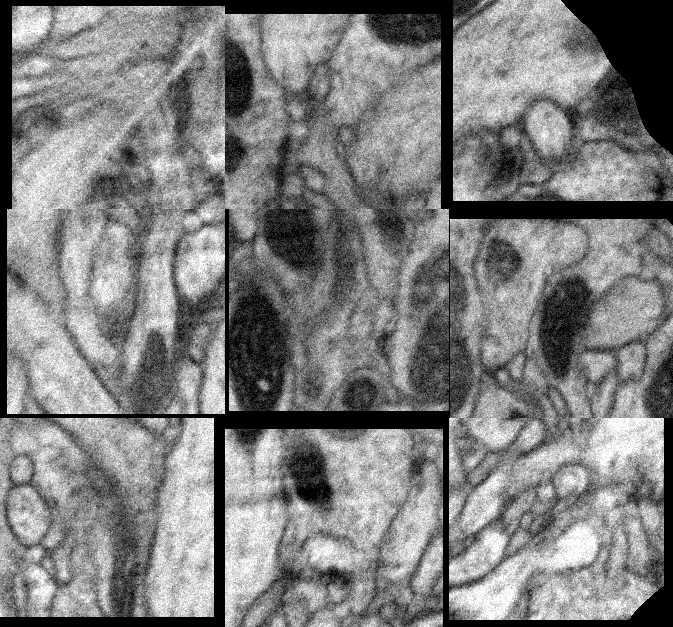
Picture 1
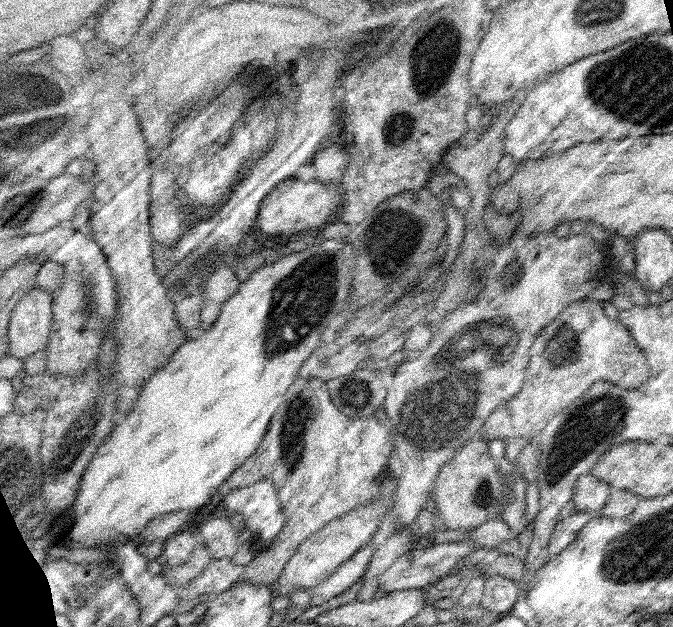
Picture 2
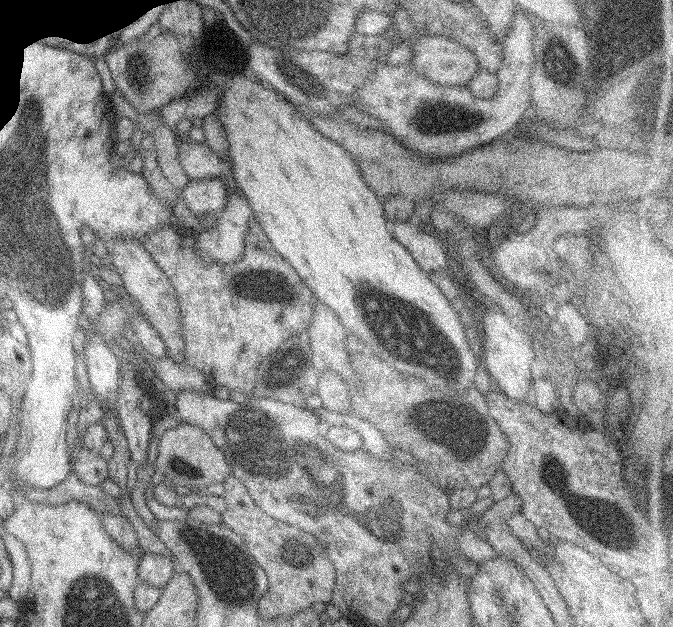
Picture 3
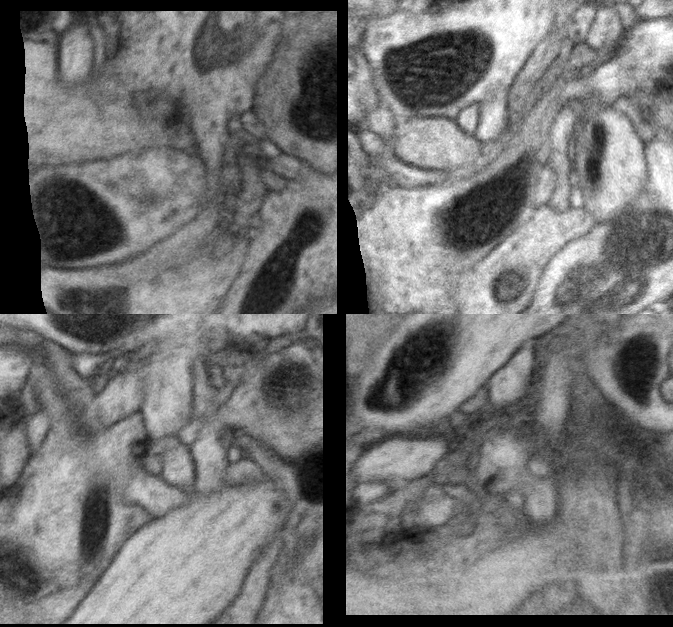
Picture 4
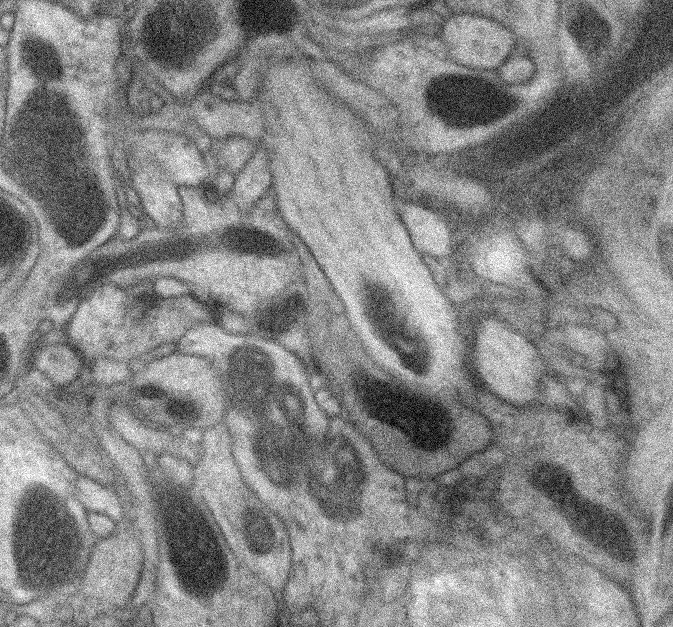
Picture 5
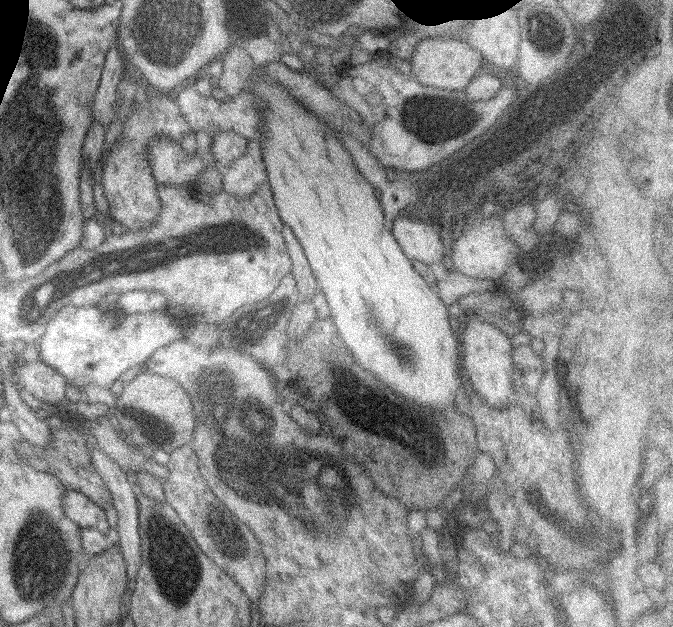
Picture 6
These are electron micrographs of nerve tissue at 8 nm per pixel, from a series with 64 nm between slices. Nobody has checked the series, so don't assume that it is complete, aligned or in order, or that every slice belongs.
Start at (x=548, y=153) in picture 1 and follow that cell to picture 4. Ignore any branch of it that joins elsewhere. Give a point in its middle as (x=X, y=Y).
(x=75, y=57)

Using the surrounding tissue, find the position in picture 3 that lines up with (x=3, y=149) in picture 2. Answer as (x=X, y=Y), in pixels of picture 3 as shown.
(x=638, y=73)

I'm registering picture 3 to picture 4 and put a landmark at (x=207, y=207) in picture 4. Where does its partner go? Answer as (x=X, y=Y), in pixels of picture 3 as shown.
(x=525, y=570)

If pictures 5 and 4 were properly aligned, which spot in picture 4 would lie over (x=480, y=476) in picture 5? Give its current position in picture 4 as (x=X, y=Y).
(x=286, y=175)

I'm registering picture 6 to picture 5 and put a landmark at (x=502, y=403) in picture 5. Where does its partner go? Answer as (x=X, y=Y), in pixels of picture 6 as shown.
(x=482, y=401)

